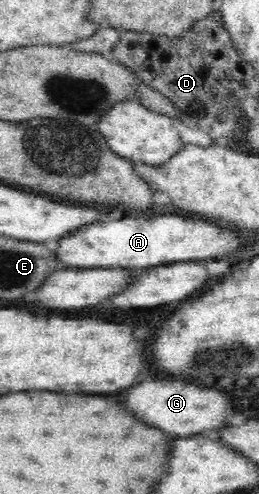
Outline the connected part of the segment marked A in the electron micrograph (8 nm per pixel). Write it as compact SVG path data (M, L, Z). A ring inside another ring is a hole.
M165 211L155 219L139 215L139 219L127 217L111 223L95 223L79 229L79 233L69 233L51 242L55 260L62 268L117 269L117 267L153 268L163 263L209 259L215 255L225 255L237 251L241 245L239 235L229 229L221 229L205 220L193 219L178 213Z

